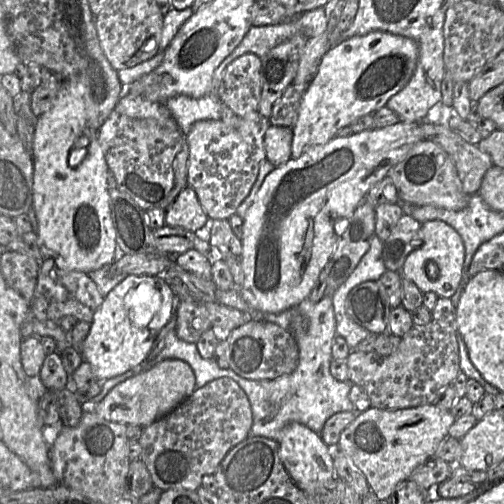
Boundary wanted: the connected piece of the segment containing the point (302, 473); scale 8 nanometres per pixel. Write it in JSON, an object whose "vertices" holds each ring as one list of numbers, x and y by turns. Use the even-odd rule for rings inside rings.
{"vertices":[[290,422,283,427,279,444,280,460,292,481,303,492,314,492,334,479,334,452,307,426,298,422]]}

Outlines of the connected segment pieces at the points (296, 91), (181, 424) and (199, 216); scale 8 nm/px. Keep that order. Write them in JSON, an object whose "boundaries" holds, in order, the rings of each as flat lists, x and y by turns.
{"boundaries":[[[309,83,291,84,274,104,269,117,271,124,293,127,297,122,301,99]],[[229,377,212,380,197,388,176,409,143,428,139,439,140,460,149,471,154,487,163,491,184,489,196,491,204,476,215,474,227,453,237,444,249,437,252,426,252,411,245,391]],[[188,184,181,190,175,202,166,208,165,222,170,226,195,232,209,220,196,192]]]}

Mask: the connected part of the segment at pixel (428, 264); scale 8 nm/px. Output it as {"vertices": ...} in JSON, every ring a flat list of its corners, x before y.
{"vertices":[[442,220,421,223,422,245,406,258,401,276,413,281,423,292,434,292,440,298,452,297,458,289,463,275,465,246,460,234]]}

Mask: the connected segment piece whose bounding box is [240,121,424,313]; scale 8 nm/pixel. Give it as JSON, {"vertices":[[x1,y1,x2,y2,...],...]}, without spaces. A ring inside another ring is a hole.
{"vertices":[[398,121,381,129,372,128,349,136,336,135,324,145,308,148,300,157,290,158,267,175,243,218,243,283,240,291,251,307,262,312,279,313,309,296,357,205,374,184,387,176,390,169,424,139,421,123]]}

